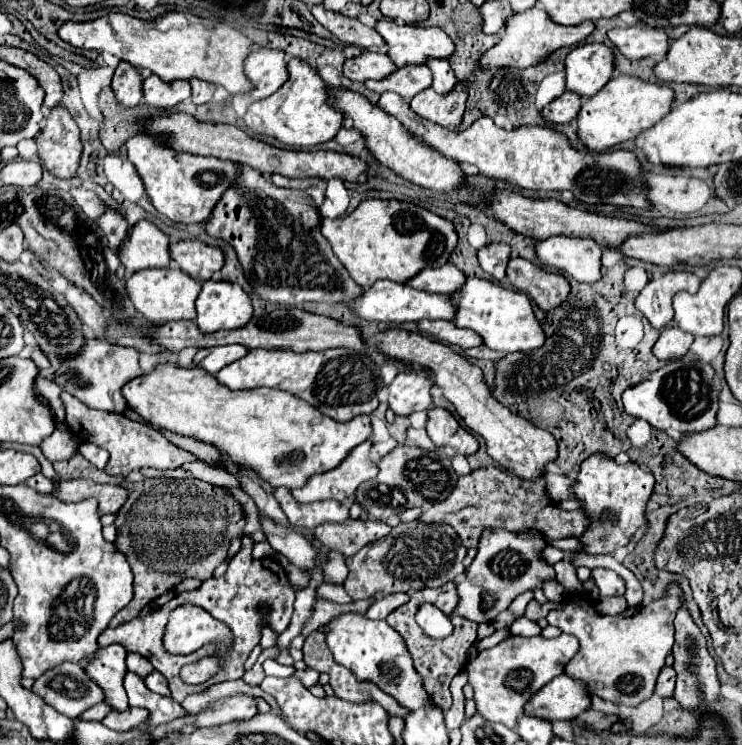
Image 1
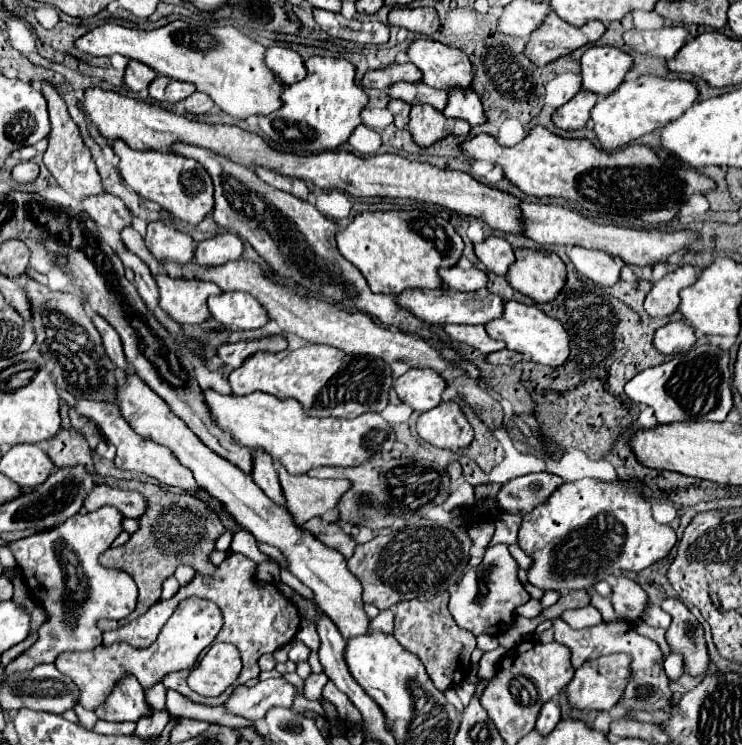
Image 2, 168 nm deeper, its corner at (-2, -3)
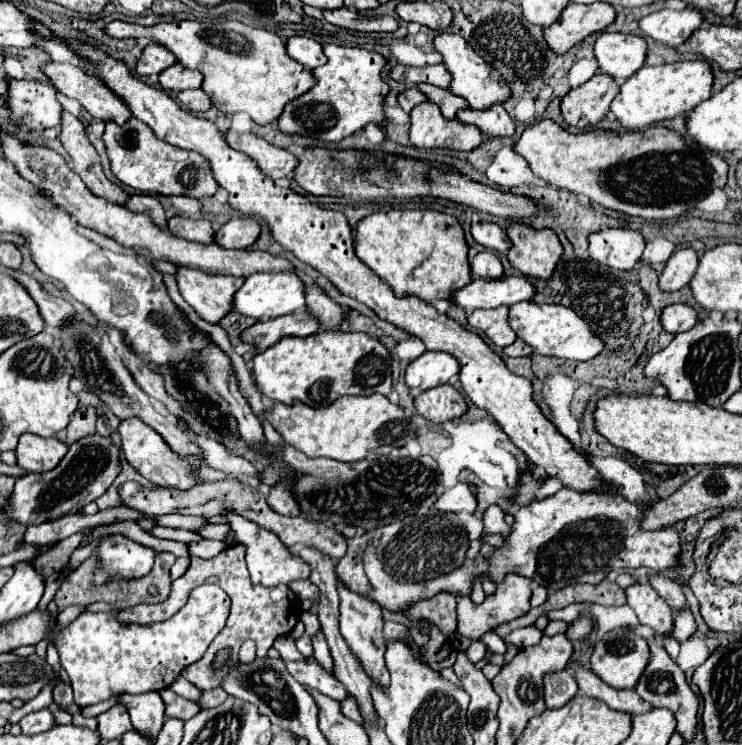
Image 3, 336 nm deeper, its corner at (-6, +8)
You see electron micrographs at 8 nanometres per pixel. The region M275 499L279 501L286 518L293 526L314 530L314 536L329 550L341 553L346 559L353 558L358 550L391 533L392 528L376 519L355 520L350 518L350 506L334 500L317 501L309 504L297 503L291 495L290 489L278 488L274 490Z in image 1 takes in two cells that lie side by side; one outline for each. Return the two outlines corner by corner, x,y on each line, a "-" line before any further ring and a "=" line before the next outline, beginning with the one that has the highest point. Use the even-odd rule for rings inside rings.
290,489
274,490
286,518
293,526
314,530
318,525
345,524
350,518
350,506
334,500
317,501
309,504
297,503
=
376,519
355,520
345,524
324,524
314,529
314,536
329,550
341,553
346,559
353,558
358,550
391,533
392,528

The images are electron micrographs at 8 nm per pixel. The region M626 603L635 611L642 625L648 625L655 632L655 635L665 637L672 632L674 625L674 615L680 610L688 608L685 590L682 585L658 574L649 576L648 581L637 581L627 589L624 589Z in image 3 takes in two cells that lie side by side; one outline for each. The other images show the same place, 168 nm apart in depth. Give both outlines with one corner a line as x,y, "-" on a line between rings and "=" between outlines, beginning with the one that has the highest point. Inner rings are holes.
660,573
649,576
648,581
652,589
667,602
673,615
676,615
682,609
688,608
685,590
677,581
=
637,581
624,589
626,603
635,611
642,625
648,625
655,635
665,637
672,632
674,615
667,602
655,592
649,581

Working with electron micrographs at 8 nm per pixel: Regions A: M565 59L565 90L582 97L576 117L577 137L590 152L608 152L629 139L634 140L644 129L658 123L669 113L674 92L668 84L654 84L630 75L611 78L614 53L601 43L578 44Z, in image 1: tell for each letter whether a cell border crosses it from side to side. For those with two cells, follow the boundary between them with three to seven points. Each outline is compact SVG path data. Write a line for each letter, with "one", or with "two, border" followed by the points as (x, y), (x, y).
A: two, border (610, 77), (594, 94), (583, 99)

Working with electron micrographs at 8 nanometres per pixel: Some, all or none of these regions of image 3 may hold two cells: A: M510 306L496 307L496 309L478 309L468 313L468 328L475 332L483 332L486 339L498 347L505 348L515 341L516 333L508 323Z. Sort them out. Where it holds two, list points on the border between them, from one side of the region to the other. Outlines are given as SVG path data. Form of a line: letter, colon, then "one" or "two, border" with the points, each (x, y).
A: one

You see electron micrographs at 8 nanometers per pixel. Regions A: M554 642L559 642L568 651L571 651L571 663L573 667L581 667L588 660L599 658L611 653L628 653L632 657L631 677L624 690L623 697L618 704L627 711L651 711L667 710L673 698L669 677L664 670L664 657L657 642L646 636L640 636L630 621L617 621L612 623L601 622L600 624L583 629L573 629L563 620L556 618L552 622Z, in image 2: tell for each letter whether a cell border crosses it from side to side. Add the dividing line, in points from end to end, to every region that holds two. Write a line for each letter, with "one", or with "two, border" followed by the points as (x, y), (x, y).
A: one

